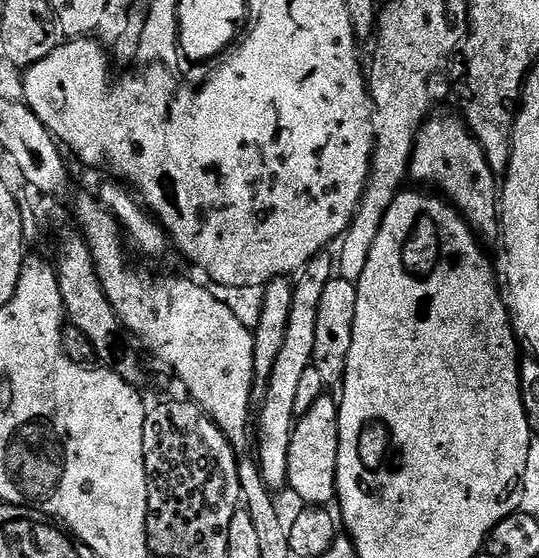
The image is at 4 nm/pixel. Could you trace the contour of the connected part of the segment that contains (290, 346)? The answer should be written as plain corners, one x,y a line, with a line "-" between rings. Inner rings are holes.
324,250
314,256
304,267
296,279
293,290
293,306
289,312
289,326
286,328
285,343
277,356
277,363
270,375
266,394
263,397
267,409
263,412
263,421
259,424
259,454
257,461
260,474
271,490
288,487
287,471
289,470
289,454
291,434
295,429
297,417
294,414
296,391
302,375
312,365
313,347
316,346
317,309
325,286
335,274
335,256
332,251

